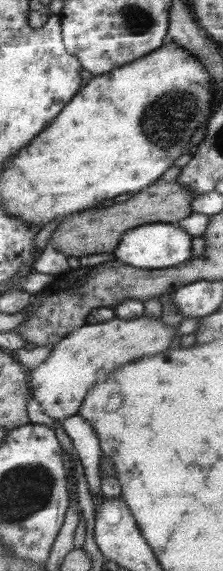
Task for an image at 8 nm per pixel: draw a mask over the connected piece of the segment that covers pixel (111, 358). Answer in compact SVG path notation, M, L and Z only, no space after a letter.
M144 315L132 320L115 317L106 322L80 326L53 345L44 362L30 370L30 395L42 412L52 419L76 415L94 385L104 381L117 368L138 361L142 356L154 356L167 350L176 336L176 327L164 324L160 317Z

